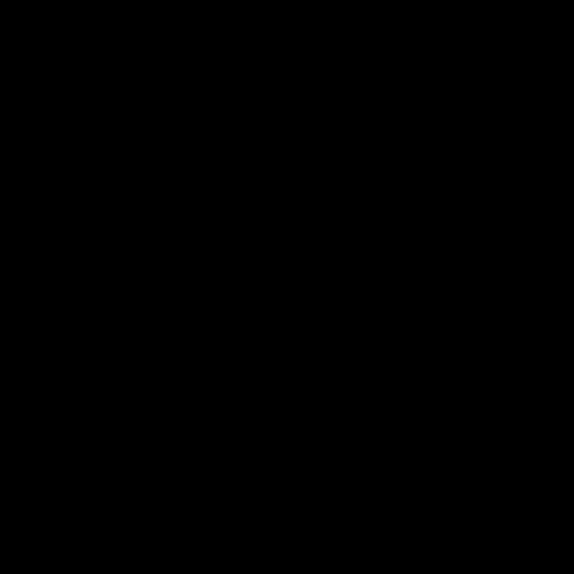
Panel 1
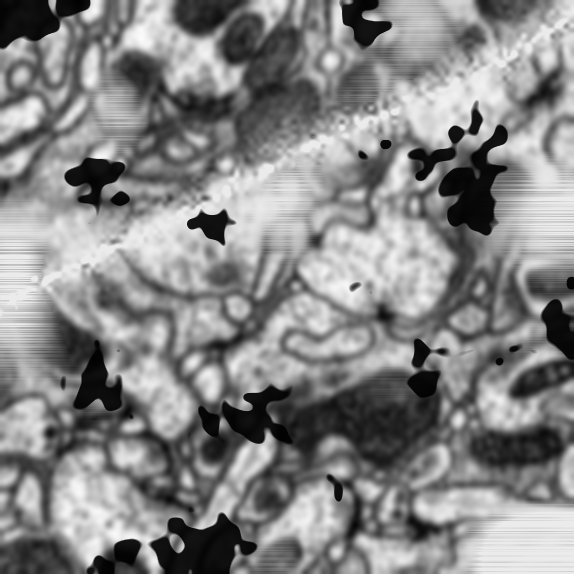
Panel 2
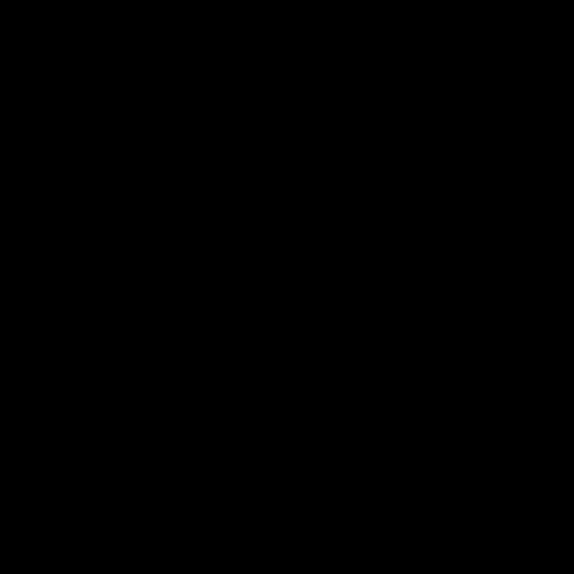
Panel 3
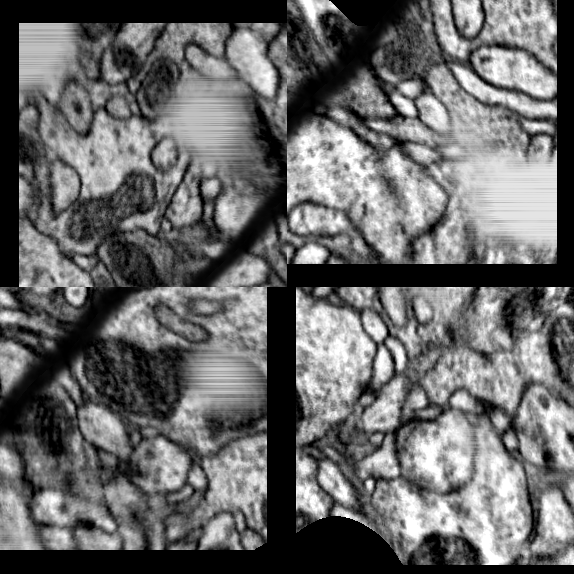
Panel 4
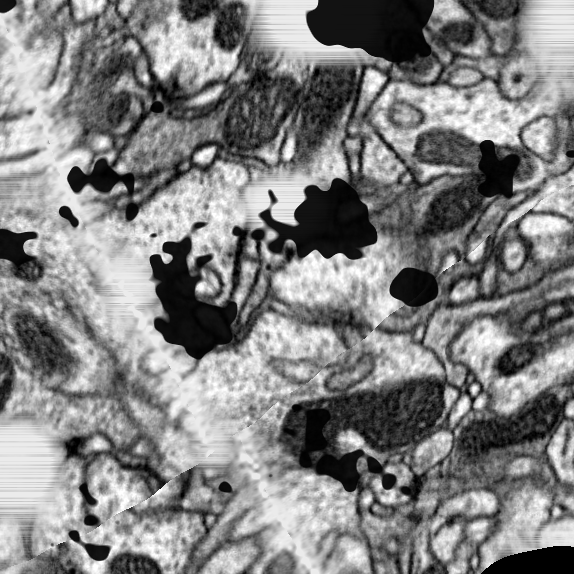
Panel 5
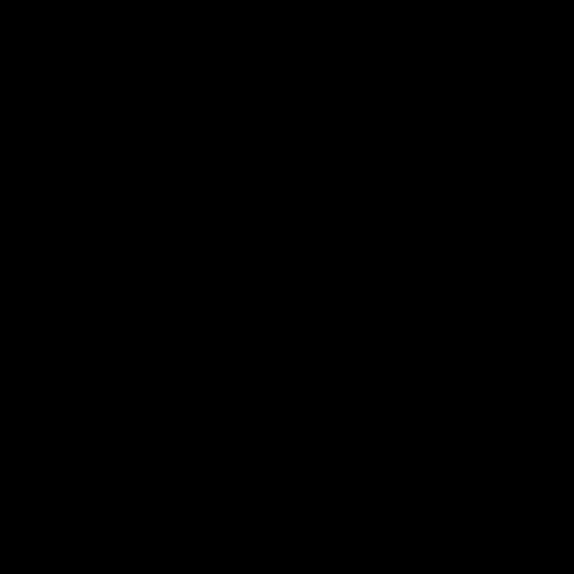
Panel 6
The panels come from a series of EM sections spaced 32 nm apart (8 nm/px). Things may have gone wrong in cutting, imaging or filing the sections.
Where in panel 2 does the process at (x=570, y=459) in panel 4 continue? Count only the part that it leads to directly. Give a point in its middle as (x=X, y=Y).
(x=27, y=427)

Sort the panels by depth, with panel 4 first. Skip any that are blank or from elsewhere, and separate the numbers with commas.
4, 5, 2

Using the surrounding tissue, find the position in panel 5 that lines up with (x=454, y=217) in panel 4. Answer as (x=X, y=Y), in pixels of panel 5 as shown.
(x=83, y=282)

